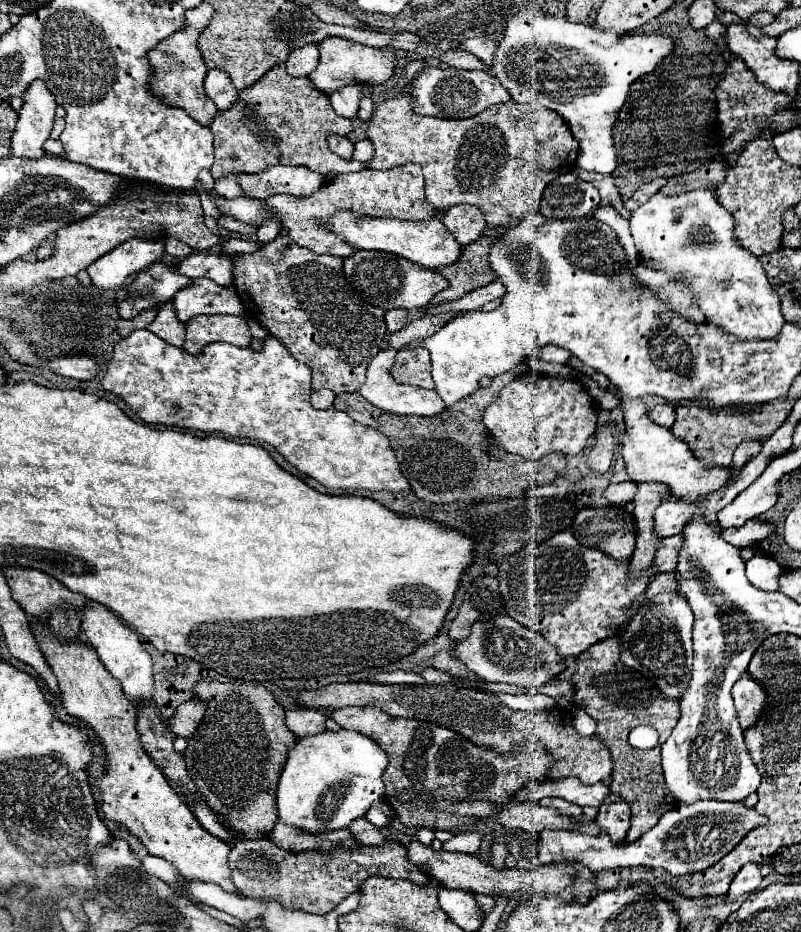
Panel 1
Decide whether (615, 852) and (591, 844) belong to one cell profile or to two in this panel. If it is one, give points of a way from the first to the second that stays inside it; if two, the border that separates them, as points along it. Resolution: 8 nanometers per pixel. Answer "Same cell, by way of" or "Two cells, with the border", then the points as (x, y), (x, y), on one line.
Same cell, by way of (599, 844)

